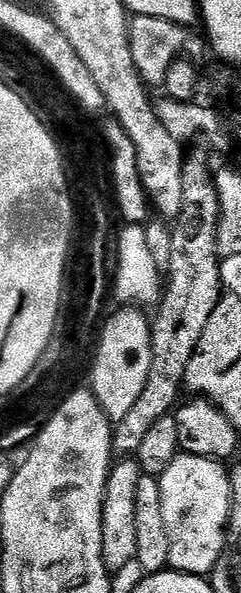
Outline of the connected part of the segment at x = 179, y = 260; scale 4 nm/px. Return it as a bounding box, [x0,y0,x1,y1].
[112,147,221,456]

